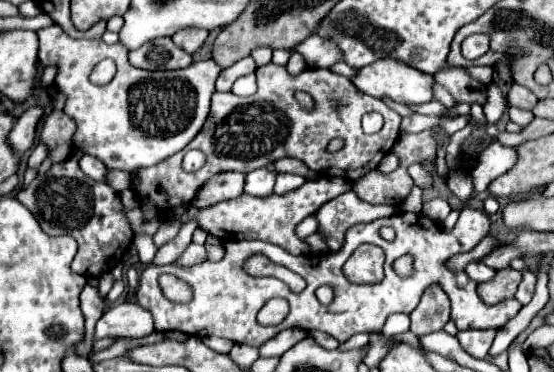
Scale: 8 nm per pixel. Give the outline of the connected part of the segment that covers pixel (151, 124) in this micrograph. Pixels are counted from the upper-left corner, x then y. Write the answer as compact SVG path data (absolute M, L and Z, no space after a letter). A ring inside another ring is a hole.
M50 25L38 31L40 37L40 51L38 59L44 67L54 65L58 67L56 87L66 93L66 107L64 113L72 117L78 125L74 133L74 145L84 149L86 153L98 157L108 169L120 169L134 173L140 167L152 167L160 161L172 157L174 153L182 151L202 129L208 111L210 111L210 97L214 93L214 81L220 75L222 67L214 59L192 63L186 69L176 71L142 71L130 65L128 49L122 43L106 45L102 39L72 39L62 31L58 25ZM110 57L116 63L116 75L108 85L92 85L90 73L102 59Z

